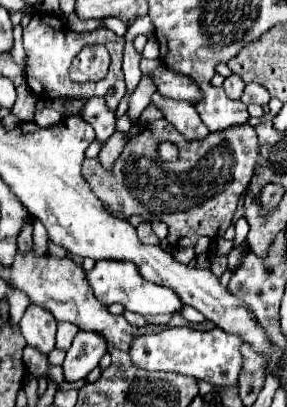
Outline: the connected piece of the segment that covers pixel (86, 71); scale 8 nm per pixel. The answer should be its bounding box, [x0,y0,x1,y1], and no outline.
[71,45,109,81]

